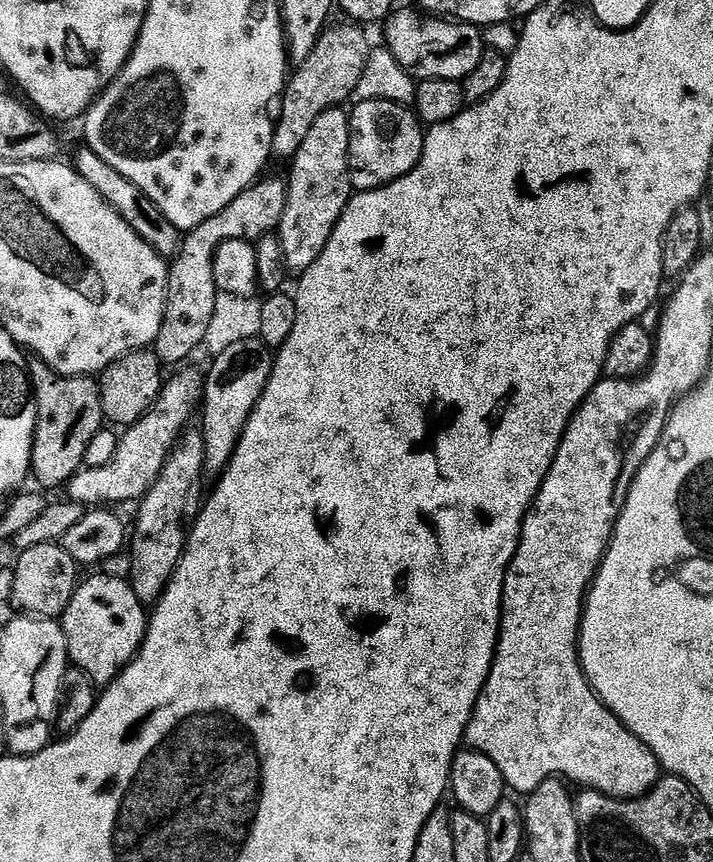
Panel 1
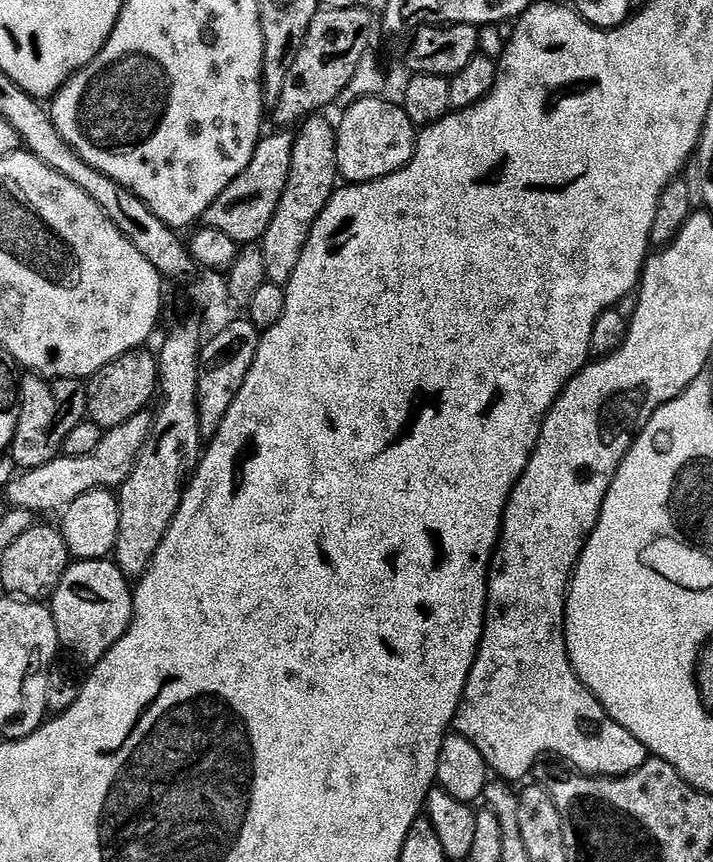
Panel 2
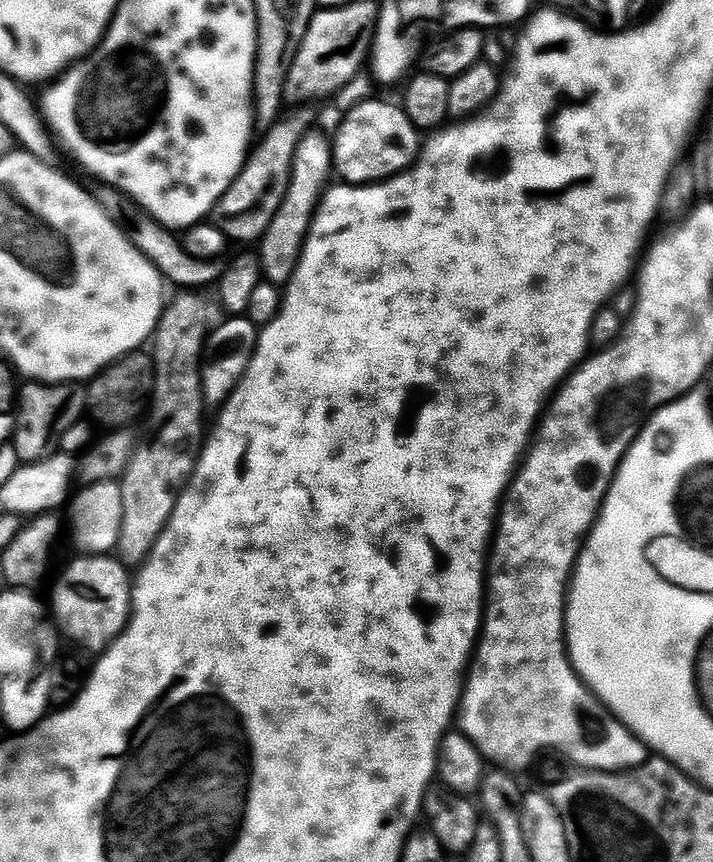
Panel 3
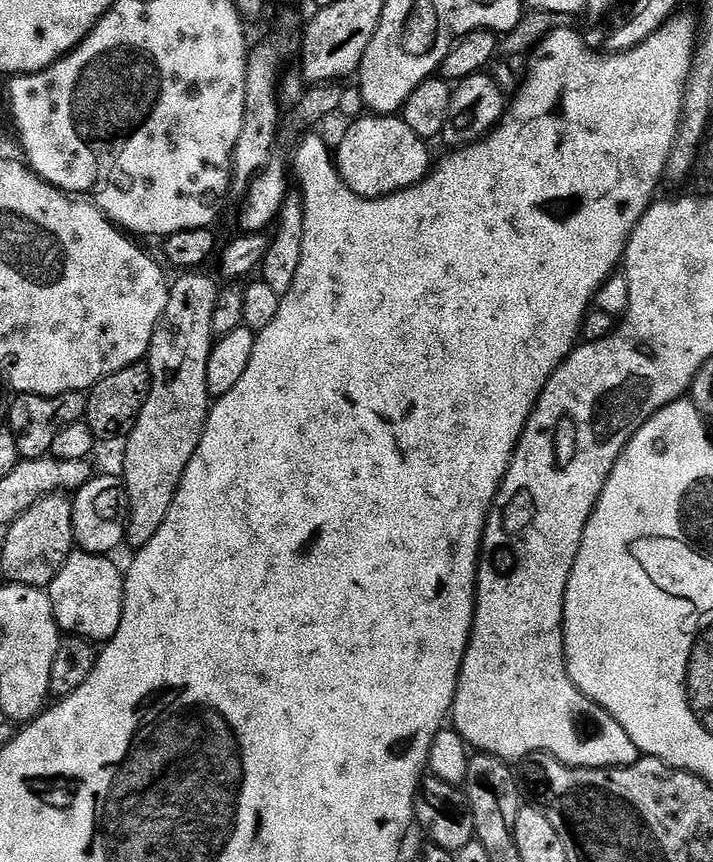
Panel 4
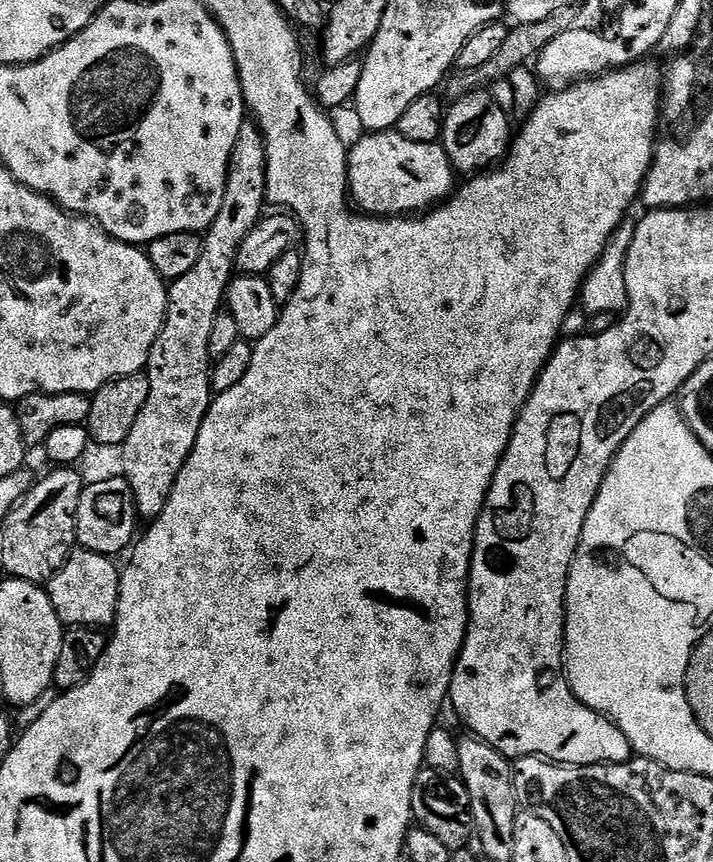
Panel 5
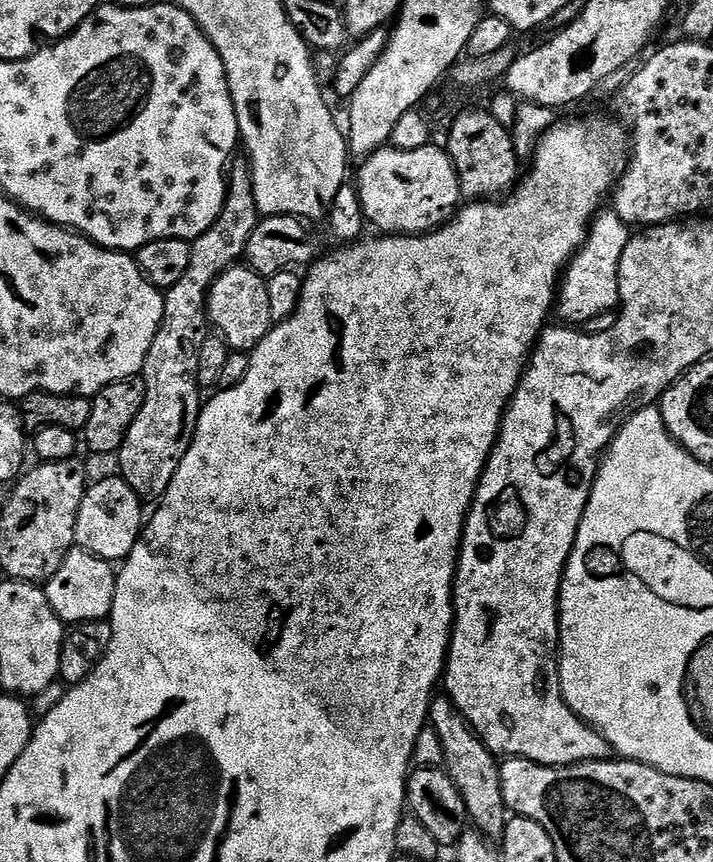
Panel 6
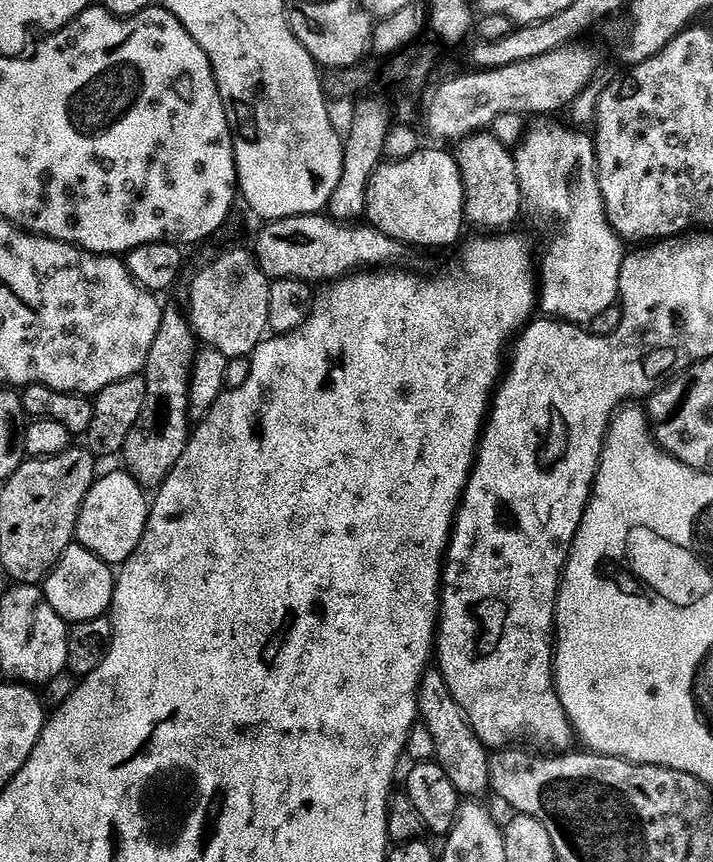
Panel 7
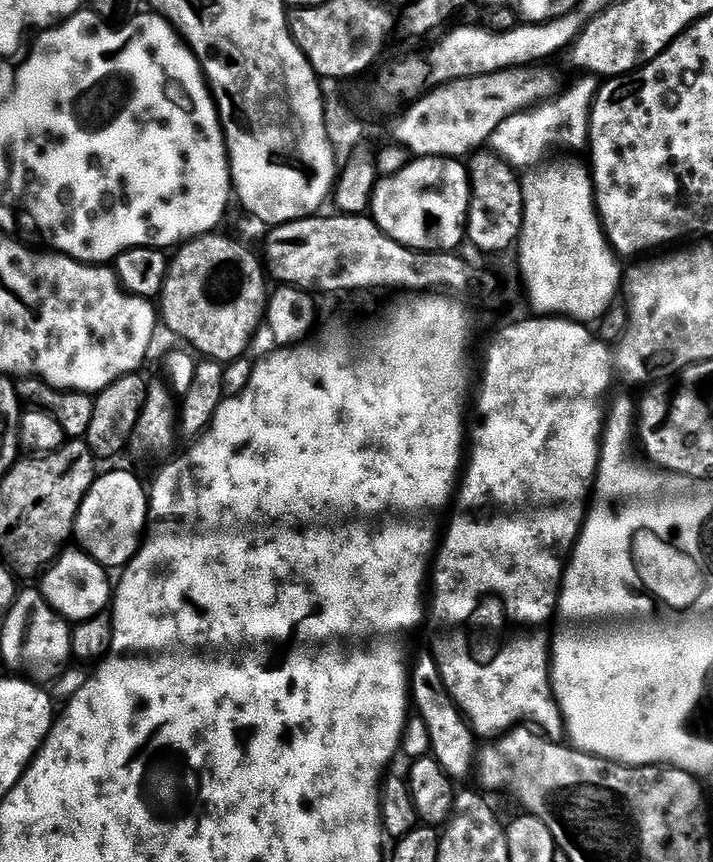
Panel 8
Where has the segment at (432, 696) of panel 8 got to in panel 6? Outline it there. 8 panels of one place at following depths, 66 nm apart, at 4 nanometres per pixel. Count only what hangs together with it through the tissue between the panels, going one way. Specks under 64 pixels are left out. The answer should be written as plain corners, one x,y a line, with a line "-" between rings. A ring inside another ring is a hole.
440,694
433,699
428,719
430,727
438,734
438,738
442,738
444,768
448,777
454,782
454,786
458,786
466,802
471,827
489,842
503,841
510,813
502,798
501,761
473,732
464,715
456,709
456,705
447,695

